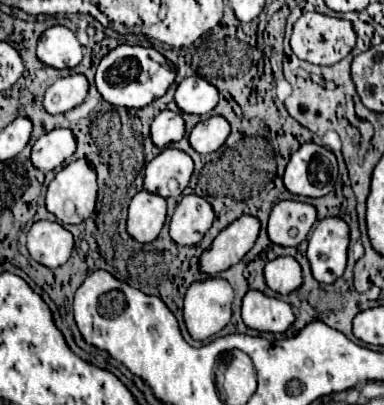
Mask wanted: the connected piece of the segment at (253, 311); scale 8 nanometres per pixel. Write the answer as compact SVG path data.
M248 291L242 301L242 319L250 329L262 333L284 333L294 323L292 307L286 301Z

